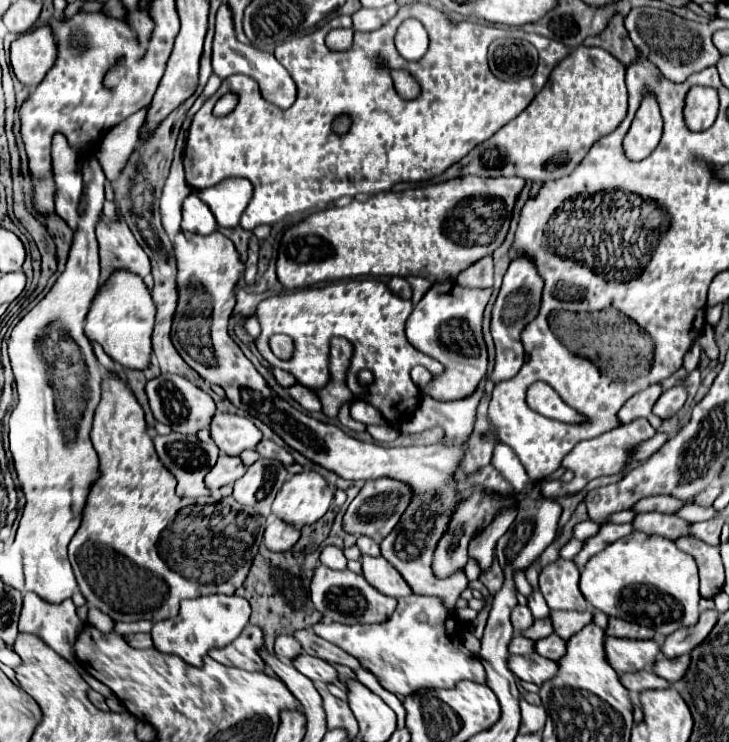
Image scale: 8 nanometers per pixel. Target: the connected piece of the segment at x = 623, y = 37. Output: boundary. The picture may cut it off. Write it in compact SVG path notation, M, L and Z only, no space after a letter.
M616 15L608 29L602 31L602 35L596 35L596 37L588 37L588 41L584 41L584 45L594 45L594 47L602 47L606 49L608 53L612 53L618 61L622 61L626 67L632 65L634 61L638 61L638 55L636 55L636 47L632 45L628 33L626 33L626 27L624 27L624 21L620 15Z

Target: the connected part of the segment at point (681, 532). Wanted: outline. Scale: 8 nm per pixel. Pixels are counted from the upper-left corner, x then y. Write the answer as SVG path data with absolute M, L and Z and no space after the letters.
M640 513L632 525L636 531L648 533L648 535L660 535L660 537L666 537L672 541L676 541L678 537L690 535L690 523L676 517L676 515Z

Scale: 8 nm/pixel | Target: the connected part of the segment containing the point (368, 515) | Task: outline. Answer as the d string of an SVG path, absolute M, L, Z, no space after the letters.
M380 477L374 481L368 481L356 499L350 503L346 515L344 515L344 529L354 535L368 535L376 543L380 543L400 521L402 513L406 511L408 503L412 499L412 489L408 485L402 485L400 481L394 481L390 477Z

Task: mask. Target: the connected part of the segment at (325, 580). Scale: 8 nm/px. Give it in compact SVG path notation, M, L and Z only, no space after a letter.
M320 565L314 573L310 591L312 591L312 601L314 601L316 609L324 615L324 619L344 623L344 625L382 623L396 609L396 599L394 597L386 597L384 593L378 593L378 589L374 589L364 579L364 575L352 573L350 569L334 571L334 569L328 569L328 567Z

